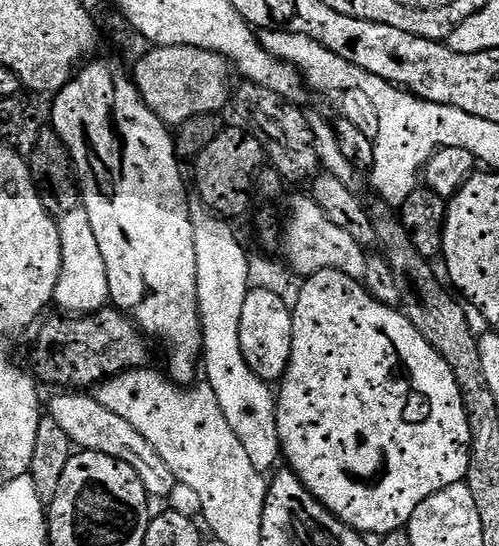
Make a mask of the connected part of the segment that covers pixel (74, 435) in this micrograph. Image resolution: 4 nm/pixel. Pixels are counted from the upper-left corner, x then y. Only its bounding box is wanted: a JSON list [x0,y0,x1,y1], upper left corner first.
[47,399,179,500]

